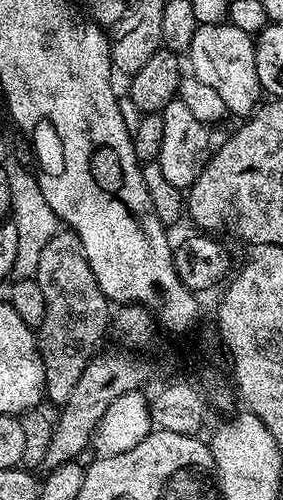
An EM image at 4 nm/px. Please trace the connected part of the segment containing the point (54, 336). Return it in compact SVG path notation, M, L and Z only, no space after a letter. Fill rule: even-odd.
M70 231L56 233L46 244L34 278L45 295L45 319L37 330L37 348L45 371L43 392L48 402L62 407L86 365L100 352L109 302L89 267L79 236Z

